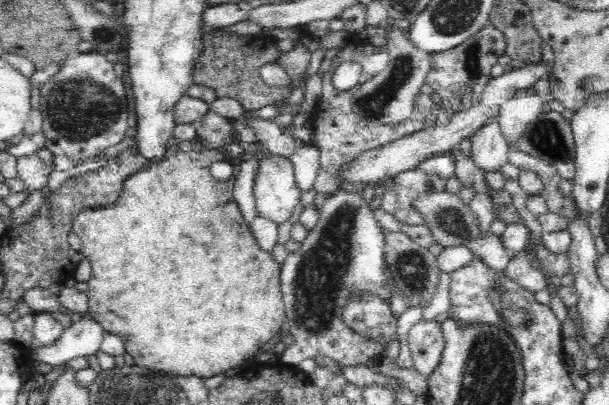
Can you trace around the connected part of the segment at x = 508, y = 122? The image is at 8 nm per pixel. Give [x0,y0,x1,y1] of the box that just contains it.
[498,86,543,151]

